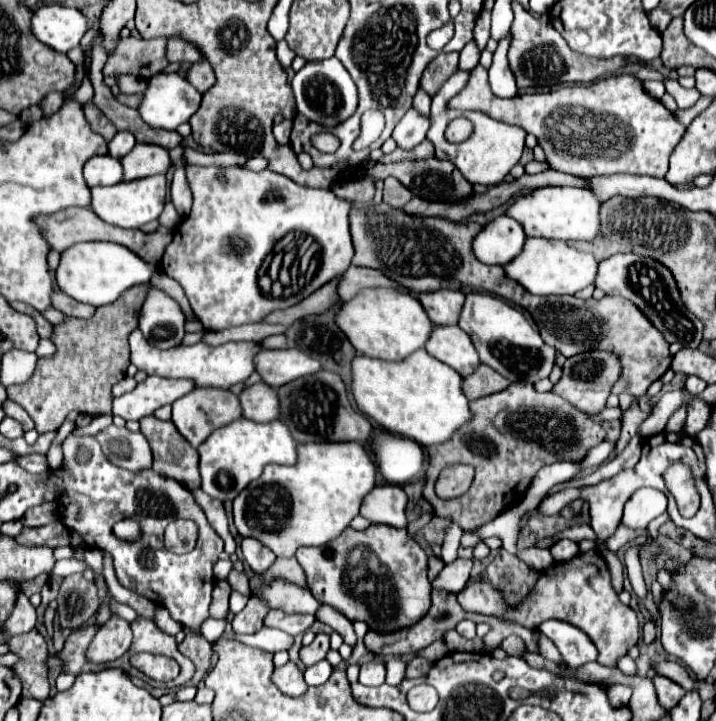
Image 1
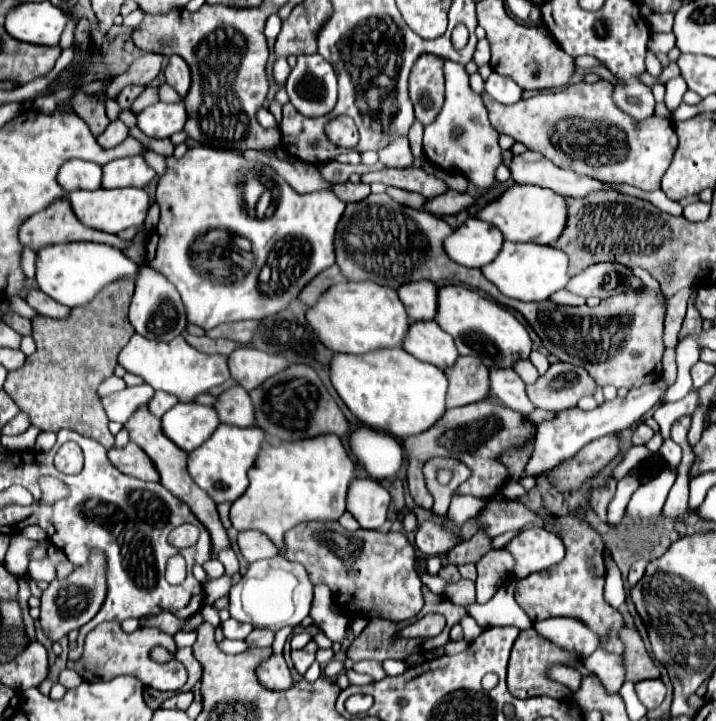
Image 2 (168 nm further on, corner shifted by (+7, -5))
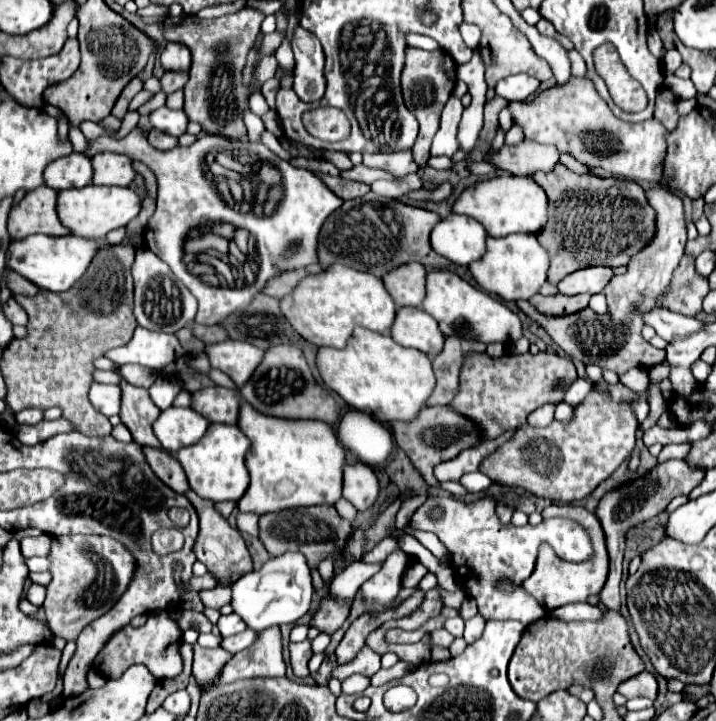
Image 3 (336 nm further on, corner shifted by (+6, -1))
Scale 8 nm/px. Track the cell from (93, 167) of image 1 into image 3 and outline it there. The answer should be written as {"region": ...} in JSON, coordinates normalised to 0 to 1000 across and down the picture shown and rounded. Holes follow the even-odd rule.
{"region":[[[113,212],[91,215],[91,221],[77,221],[63,232],[63,257],[88,265],[102,259],[119,259],[130,248],[130,232],[127,221]]]}

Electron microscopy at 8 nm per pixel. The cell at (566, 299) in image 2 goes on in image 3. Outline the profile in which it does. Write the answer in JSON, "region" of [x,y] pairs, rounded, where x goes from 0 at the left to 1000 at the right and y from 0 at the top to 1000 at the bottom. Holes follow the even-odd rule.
{"region":[[[814,406],[814,409],[800,409],[800,412],[792,412],[792,409],[772,409],[772,412],[761,412],[761,409],[744,409],[739,415],[739,420],[772,440],[772,437],[797,437],[797,434],[806,434],[806,431],[814,431],[823,420],[823,406]]]}

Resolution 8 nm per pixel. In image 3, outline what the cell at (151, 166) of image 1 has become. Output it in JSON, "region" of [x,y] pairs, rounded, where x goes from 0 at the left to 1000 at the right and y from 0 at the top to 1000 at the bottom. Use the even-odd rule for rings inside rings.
{"region":[[[147,209],[127,218],[127,226],[130,226],[130,251],[127,251],[130,257],[177,259],[189,245],[189,234],[177,215]]]}

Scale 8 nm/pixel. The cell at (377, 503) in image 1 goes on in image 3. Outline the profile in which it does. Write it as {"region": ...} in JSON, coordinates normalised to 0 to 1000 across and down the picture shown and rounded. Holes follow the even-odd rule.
{"region":[[[510,642],[482,645],[482,670],[479,670],[479,689],[490,695],[501,709],[521,703],[529,687],[529,667],[518,648]]]}

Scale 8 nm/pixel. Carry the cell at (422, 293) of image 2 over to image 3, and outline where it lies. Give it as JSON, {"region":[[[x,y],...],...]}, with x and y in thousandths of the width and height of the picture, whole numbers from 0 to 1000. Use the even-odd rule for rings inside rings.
{"region":[[[571,365],[554,370],[554,376],[543,376],[535,393],[554,426],[588,426],[594,412],[594,381],[596,376],[588,365]]]}

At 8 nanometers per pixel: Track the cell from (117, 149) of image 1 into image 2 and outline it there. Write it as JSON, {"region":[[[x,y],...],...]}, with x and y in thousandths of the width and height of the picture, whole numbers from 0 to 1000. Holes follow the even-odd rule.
{"region":[[[165,165],[165,168],[156,168],[156,171],[148,176],[148,182],[137,190],[137,198],[140,198],[145,207],[151,207],[151,204],[168,201],[176,190],[179,190],[179,176]]]}

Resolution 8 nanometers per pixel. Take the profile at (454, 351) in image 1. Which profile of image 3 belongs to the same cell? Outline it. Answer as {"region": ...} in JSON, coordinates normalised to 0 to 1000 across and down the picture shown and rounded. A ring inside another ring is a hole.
{"region":[[[560,426],[549,454],[543,456],[543,465],[557,479],[585,484],[602,495],[619,484],[619,465],[610,454],[610,445],[585,426]]]}

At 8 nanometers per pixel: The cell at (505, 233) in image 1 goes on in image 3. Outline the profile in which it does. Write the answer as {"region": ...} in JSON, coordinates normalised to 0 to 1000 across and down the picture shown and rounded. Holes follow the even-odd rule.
{"region":[[[627,295],[602,320],[602,343],[638,368],[655,368],[677,351],[680,323],[672,309],[658,301]]]}

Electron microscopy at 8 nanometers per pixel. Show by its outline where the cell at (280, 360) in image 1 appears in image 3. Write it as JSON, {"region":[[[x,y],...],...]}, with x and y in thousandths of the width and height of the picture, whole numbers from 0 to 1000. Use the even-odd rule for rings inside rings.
{"region":[[[320,470],[314,476],[289,479],[286,490],[292,495],[295,509],[314,515],[334,540],[348,528],[351,517],[367,498],[367,487],[353,481],[351,476],[320,473]]]}

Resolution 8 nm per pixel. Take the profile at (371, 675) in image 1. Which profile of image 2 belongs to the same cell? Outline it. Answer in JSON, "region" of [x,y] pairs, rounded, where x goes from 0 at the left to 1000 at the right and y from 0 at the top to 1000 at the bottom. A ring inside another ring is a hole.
{"region":[[[500,917],[500,920],[494,920],[494,925],[492,925],[497,933],[508,933],[508,936],[517,936],[520,942],[536,942],[539,939],[539,933],[536,933],[536,928],[534,928],[534,922],[531,920],[525,920],[525,917]]]}

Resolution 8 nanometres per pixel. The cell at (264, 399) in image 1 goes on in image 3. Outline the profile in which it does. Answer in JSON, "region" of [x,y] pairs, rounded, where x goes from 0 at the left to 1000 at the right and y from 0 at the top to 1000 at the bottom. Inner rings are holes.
{"region":[[[289,537],[267,548],[270,570],[281,570],[295,587],[331,587],[337,545],[314,537]]]}

